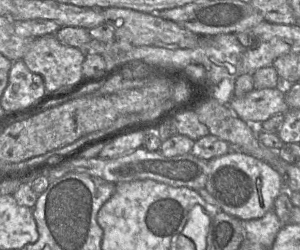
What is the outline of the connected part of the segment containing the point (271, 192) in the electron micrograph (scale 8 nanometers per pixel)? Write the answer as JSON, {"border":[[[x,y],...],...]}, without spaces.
{"border":[[[239,151],[208,161],[209,175],[205,189],[218,201],[220,209],[240,220],[258,219],[274,209],[274,202],[284,186],[280,173],[268,163]]]}

